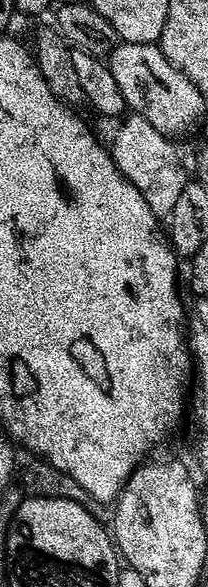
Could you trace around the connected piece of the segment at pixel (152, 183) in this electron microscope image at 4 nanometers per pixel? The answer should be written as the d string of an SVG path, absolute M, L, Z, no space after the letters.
M130 114L122 122L114 136L114 148L112 144L116 166L124 174L124 178L132 182L132 186L140 192L144 202L155 214L168 214L172 206L176 206L176 198L180 198L188 182L188 176L182 173L178 152L174 149L175 141L156 130L144 117Z

